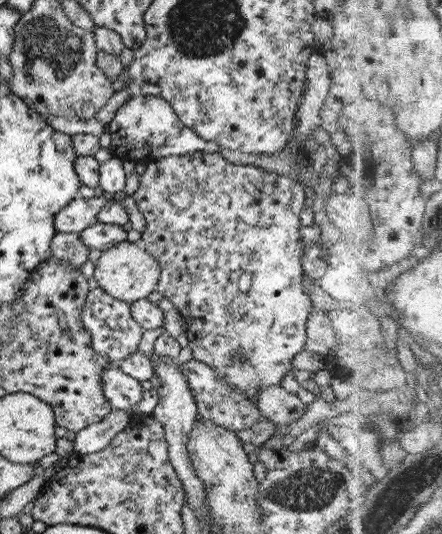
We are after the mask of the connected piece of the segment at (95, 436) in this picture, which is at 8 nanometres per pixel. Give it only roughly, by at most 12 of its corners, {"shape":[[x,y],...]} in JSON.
{"shape":[[112,409],[99,423],[75,433],[74,451],[101,451],[129,419]]}

